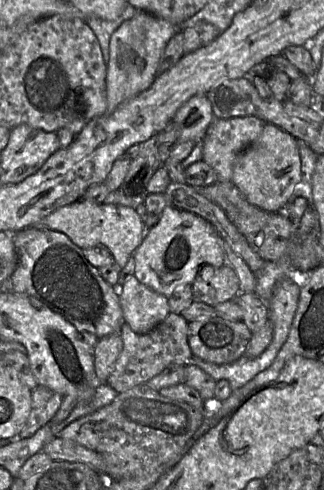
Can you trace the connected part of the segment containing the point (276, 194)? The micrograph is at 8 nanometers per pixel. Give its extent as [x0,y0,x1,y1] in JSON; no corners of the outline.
[232,124,301,212]

